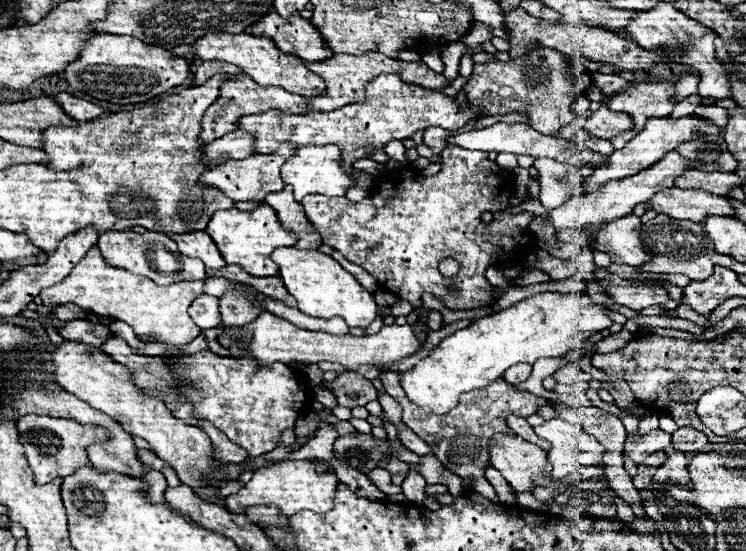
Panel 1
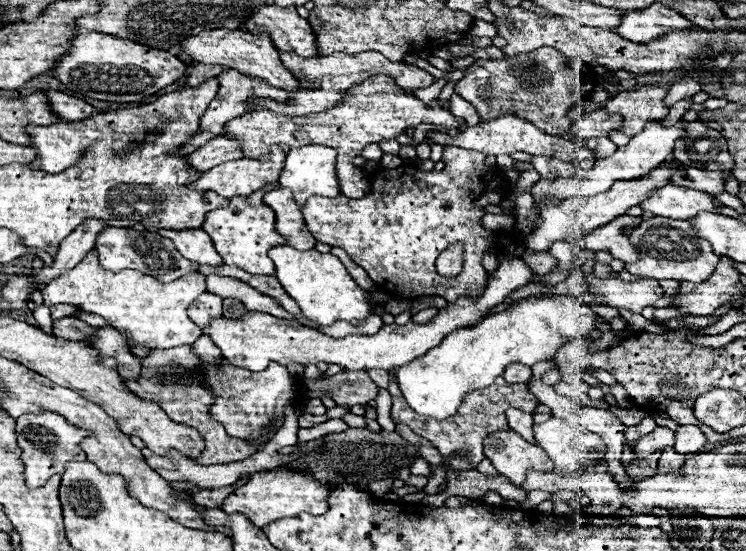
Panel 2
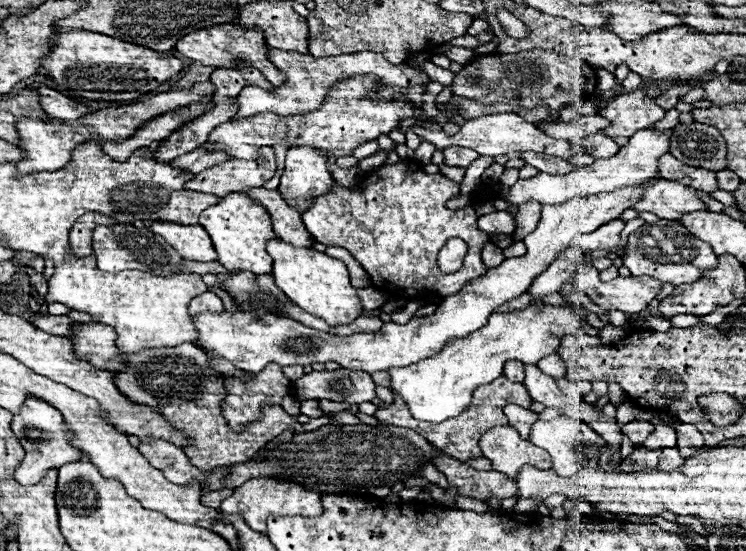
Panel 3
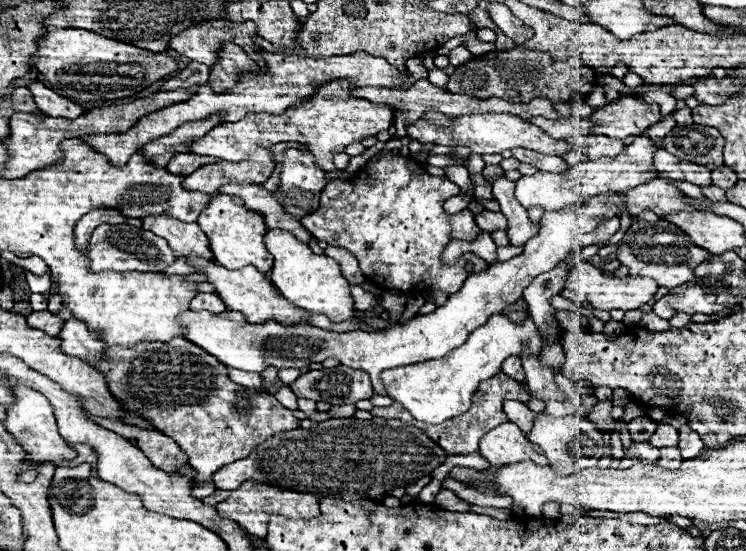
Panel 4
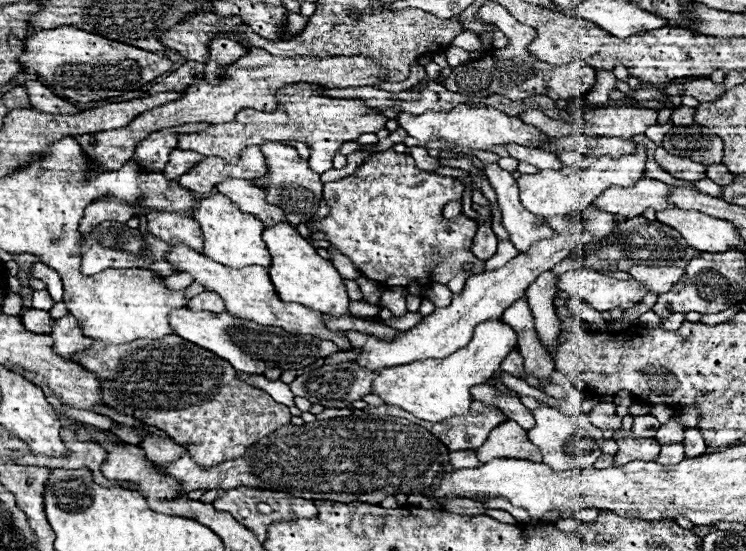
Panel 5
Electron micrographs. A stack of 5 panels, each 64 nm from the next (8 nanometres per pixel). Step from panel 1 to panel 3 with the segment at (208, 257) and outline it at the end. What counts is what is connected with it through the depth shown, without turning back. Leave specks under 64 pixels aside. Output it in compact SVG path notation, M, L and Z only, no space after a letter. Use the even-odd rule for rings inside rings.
M150 222L148 228L154 234L160 234L168 240L168 244L188 260L196 262L216 262L216 252L212 242L208 240L208 232L200 226L182 226L182 224L168 224L168 222Z

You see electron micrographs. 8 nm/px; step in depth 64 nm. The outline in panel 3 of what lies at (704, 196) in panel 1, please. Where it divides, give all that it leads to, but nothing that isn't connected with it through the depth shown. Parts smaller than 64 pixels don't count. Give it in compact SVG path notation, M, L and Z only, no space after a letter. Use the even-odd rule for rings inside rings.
M660 178L644 188L642 198L632 208L638 212L652 212L658 218L678 220L682 214L704 210L706 204L694 194L692 188Z

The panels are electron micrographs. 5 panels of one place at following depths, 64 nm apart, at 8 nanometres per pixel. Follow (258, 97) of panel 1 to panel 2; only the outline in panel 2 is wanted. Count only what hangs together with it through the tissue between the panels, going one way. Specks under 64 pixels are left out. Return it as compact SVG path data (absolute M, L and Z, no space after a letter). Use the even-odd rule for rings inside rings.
M224 70L224 72L220 72L220 76L216 76L216 78L218 78L220 88L218 88L216 98L210 102L208 110L206 110L206 112L204 112L204 116L200 118L198 134L194 134L192 138L188 138L188 142L186 142L184 146L180 146L180 148L174 152L176 156L192 154L196 148L204 146L208 140L212 140L214 136L218 136L218 134L222 132L222 128L224 128L224 124L226 124L228 120L232 120L232 118L242 116L244 112L248 112L248 106L246 106L248 96L256 94L256 96L272 96L274 100L288 100L288 94L286 94L284 90L272 88L272 86L268 86L262 78L256 78L256 76L246 76L246 74L240 74L240 72L236 72L236 70Z

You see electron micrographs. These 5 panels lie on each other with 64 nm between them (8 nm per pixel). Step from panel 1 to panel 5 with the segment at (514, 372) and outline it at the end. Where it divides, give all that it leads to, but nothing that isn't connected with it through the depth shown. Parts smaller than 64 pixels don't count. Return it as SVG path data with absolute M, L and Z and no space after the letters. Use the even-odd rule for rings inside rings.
M514 348L514 350L502 360L502 370L504 370L504 372L510 372L510 374L514 374L514 376L528 378L528 376L524 374L524 358L520 356L520 350L518 350L518 348Z

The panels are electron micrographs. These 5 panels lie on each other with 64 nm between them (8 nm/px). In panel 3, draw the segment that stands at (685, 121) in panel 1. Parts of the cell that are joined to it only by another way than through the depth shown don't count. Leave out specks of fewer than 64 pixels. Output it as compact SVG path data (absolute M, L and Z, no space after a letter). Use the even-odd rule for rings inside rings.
M646 128L644 132L636 132L636 136L632 136L630 142L626 146L622 146L620 152L612 158L598 158L592 166L574 168L570 174L564 174L564 176L540 172L532 178L519 180L510 188L508 201L512 204L526 204L530 200L536 200L540 204L558 206L558 204L564 204L578 196L594 196L600 192L614 192L618 188L648 184L650 180L654 180L658 176L656 164L658 164L658 158L664 152L668 152L670 136L672 136L672 130L668 130L664 134L658 134L652 128Z

